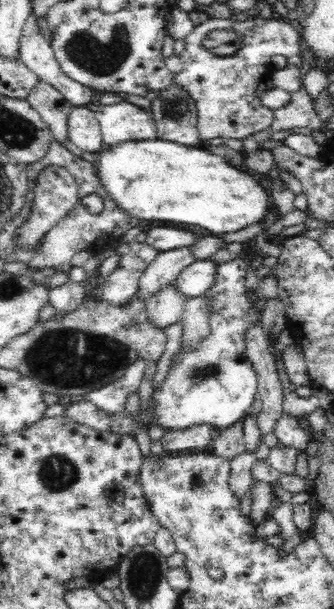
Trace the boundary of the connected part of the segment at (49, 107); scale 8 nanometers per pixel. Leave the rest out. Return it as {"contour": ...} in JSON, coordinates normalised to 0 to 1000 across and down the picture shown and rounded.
{"contour":[[[120,131],[78,164],[117,184],[129,199],[147,207],[162,228],[192,238],[207,228],[201,192],[216,177],[195,158],[156,140]]]}

